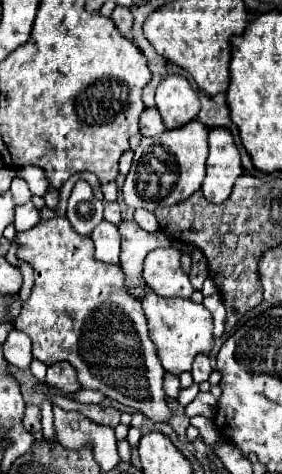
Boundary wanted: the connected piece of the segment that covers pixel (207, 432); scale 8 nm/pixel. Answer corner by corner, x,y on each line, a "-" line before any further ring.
192,416
189,421
192,426
196,426
200,430
202,440
214,448
216,446
216,438
218,438
218,430
216,430
214,422
204,418
204,416

